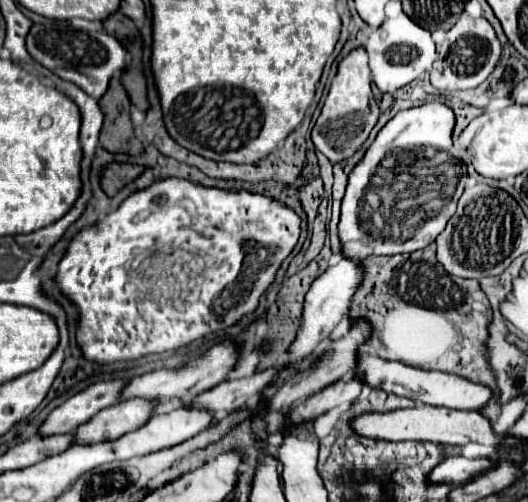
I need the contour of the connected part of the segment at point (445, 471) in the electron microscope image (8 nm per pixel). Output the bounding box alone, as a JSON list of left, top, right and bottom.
[429,457,491,486]

